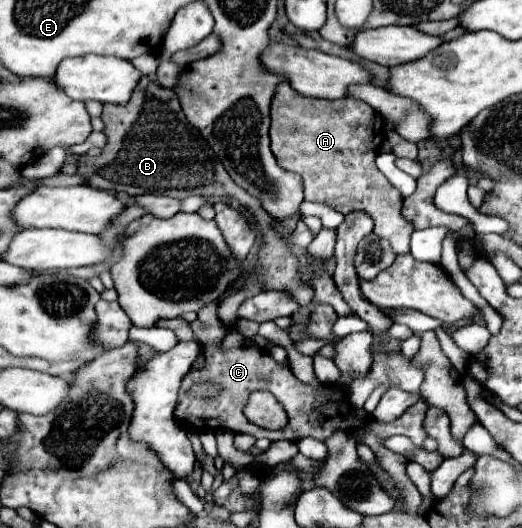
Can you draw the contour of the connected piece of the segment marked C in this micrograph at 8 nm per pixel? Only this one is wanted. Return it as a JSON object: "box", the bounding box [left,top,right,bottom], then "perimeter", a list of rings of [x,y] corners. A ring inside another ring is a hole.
{"box":[176,302,428,448],"perimeter":[[[210,302],[208,306],[204,306],[198,312],[198,320],[192,322],[192,330],[196,334],[196,342],[200,344],[200,356],[196,358],[196,362],[192,364],[192,370],[184,376],[182,380],[182,388],[180,388],[180,396],[178,396],[178,406],[176,406],[176,418],[196,430],[208,430],[208,428],[230,428],[238,434],[252,434],[254,438],[268,438],[268,440],[290,440],[290,442],[298,442],[306,436],[316,438],[320,442],[324,442],[326,438],[330,438],[336,430],[370,430],[370,434],[378,434],[378,438],[382,438],[382,442],[394,434],[402,434],[406,438],[412,440],[412,444],[416,448],[422,448],[424,440],[426,440],[426,430],[424,430],[424,416],[428,410],[428,402],[420,400],[414,406],[410,406],[398,420],[394,422],[378,422],[374,418],[366,418],[360,420],[354,414],[354,408],[348,404],[350,400],[346,398],[346,388],[336,386],[336,384],[326,384],[326,404],[316,406],[316,398],[318,398],[318,390],[310,384],[300,382],[288,364],[278,364],[270,354],[262,354],[262,350],[258,348],[250,348],[250,346],[240,346],[240,348],[232,348],[232,350],[220,350],[218,344],[226,334],[226,328],[220,324],[218,314],[216,314],[218,302]],[[198,382],[214,382],[220,386],[220,396],[218,402],[216,398],[212,400],[200,400],[200,398],[192,398],[188,396],[190,388]],[[252,390],[268,390],[272,392],[280,404],[284,406],[286,414],[288,414],[288,424],[282,430],[266,430],[260,428],[252,422],[246,420],[246,416],[242,414],[242,408],[246,404],[246,398]]]}

